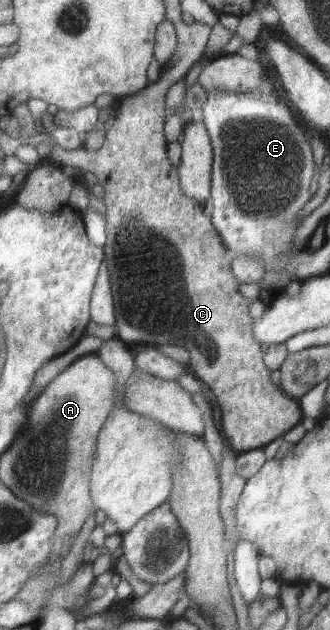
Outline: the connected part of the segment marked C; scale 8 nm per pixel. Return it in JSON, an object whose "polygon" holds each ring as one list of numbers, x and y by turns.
{"polygon":[[183,21,174,25,177,47,173,56,179,54,179,59,142,92,116,100,117,117,114,124,108,128,99,152,87,151,84,147,73,151,63,149,51,132,38,133,31,138,30,143,38,146,43,141,51,141,52,157,56,162,63,167,75,166,85,172,96,173,99,176,99,184,104,187,104,201,107,207,104,214,105,261,110,269,114,308,117,310,117,338,124,342,149,341,157,346,175,344,186,347,190,352,191,372,207,386,207,395,215,397,221,409,219,430,226,443,239,452,263,449,300,424,305,416,299,401,286,395,279,385,272,382,272,372,265,366,261,343,253,337,254,319,249,311,253,301,239,292,239,280,235,279,231,270,234,255,223,244,219,232,215,230,208,206,197,203,197,200,183,194,179,184,179,172,168,159,168,142,163,134,167,90,204,59,205,47,212,32,211,25,196,21,191,25]]}

